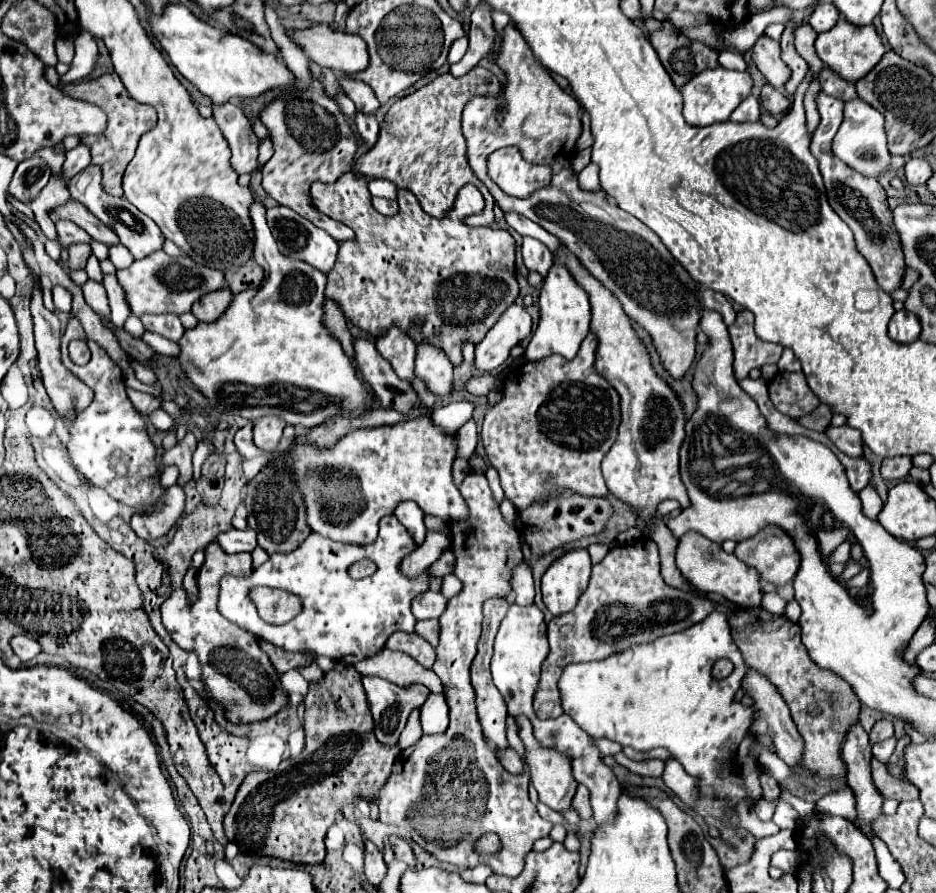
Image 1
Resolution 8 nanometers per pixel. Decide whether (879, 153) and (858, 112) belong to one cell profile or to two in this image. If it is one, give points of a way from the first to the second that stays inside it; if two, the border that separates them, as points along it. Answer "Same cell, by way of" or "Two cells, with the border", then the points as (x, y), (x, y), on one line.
Same cell, by way of (875, 129)

